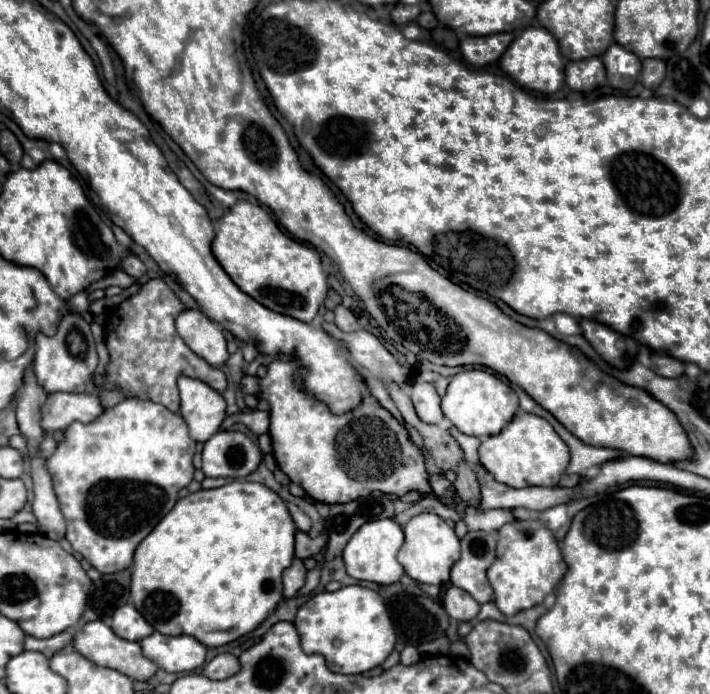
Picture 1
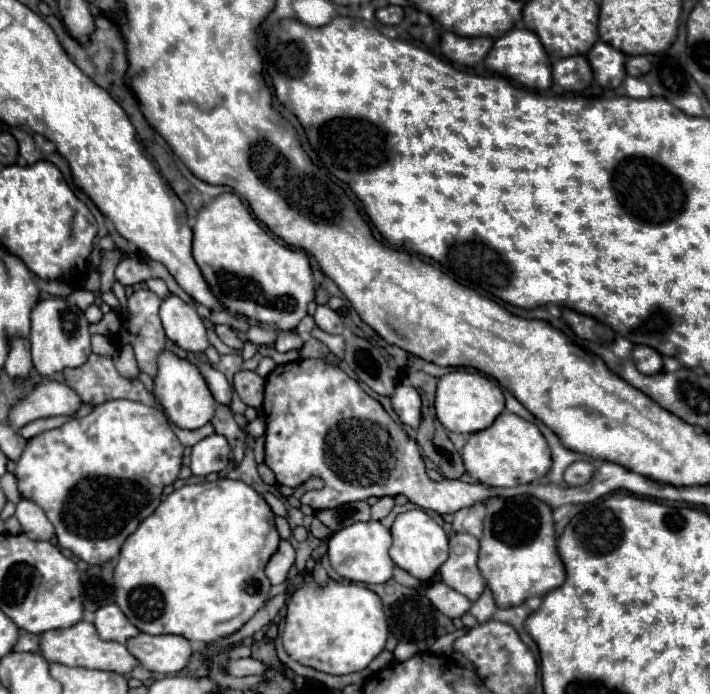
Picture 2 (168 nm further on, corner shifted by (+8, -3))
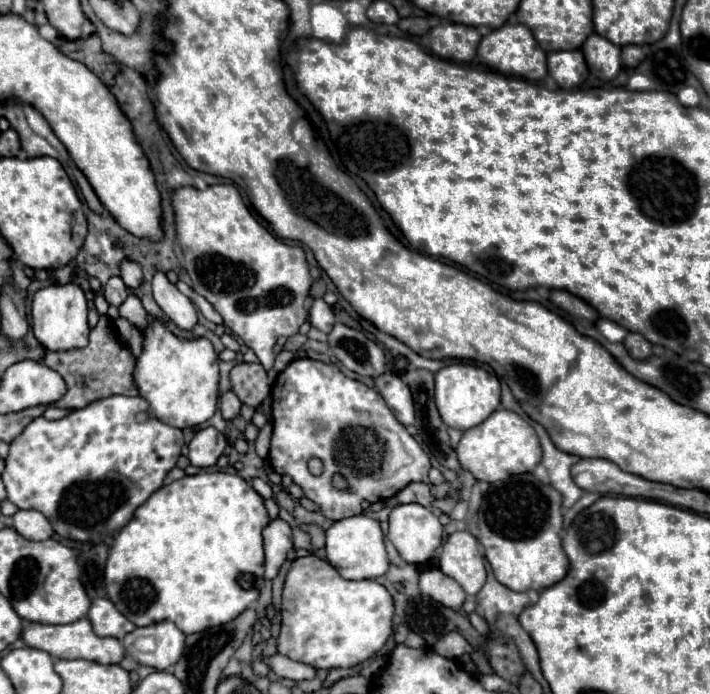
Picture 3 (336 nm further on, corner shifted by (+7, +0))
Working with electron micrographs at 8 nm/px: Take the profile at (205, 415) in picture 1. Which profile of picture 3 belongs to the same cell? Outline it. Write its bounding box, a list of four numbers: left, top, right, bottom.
[134,320,218,428]

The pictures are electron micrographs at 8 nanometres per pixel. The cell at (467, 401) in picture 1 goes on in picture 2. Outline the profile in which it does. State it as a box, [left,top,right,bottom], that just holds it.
[435,371,505,433]

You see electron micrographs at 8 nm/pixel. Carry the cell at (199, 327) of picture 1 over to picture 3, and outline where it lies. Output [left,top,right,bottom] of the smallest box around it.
[152,272,198,332]

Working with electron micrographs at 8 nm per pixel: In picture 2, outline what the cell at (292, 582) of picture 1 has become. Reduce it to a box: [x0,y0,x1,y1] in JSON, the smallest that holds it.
[265,539,295,585]

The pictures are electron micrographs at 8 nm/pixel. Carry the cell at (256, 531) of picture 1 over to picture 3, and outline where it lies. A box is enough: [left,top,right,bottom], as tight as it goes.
[104,472,270,634]

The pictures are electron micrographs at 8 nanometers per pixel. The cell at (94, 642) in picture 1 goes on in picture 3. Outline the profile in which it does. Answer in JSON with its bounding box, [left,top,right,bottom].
[22,618,124,664]

